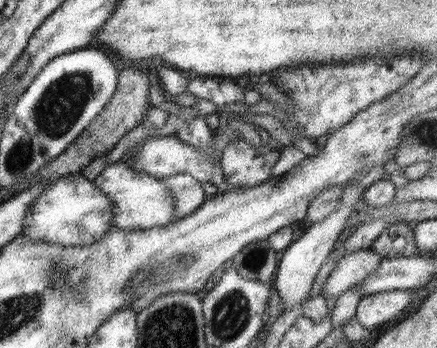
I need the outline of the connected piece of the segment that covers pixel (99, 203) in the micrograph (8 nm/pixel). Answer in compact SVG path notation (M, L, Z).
M71 173L60 177L60 180L56 180L52 186L42 190L38 198L34 198L34 202L22 219L22 230L19 230L18 235L48 244L88 246L113 228L112 217L114 217L112 201L89 178L82 174Z

